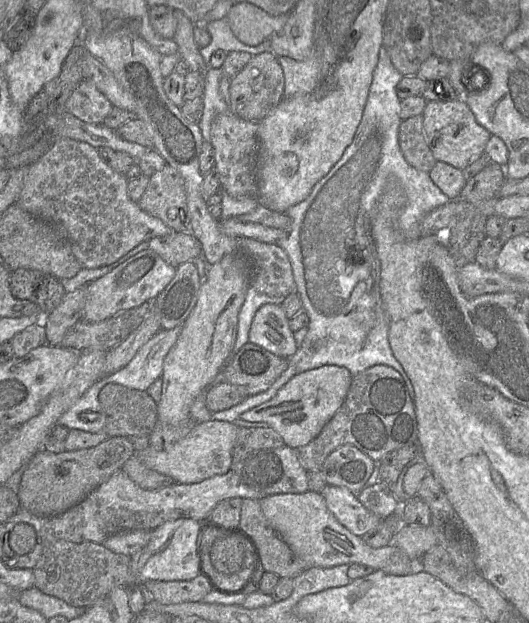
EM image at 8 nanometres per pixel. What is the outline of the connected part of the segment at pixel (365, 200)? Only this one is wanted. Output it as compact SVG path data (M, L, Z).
M382 46L363 115L351 144L331 170L314 185L308 197L286 211L291 219L291 230L277 245L282 247L289 257L297 293L301 298L303 310L309 317L309 324L302 344L289 359L288 368L273 385L268 390L241 401L245 406L253 405L251 409L273 399L297 374L325 365L344 367L352 376L375 365L390 366L402 376L409 395L412 400L414 398L412 382L391 350L388 339L389 324L382 308L380 285L372 278L371 221L374 207L389 176L395 176L399 180L407 196L407 202L397 218L397 230L406 239L420 238L424 217L432 210L449 203L451 199L434 184L429 173L411 166L401 151L398 133L402 119L396 86L403 77L393 65L386 48Z

